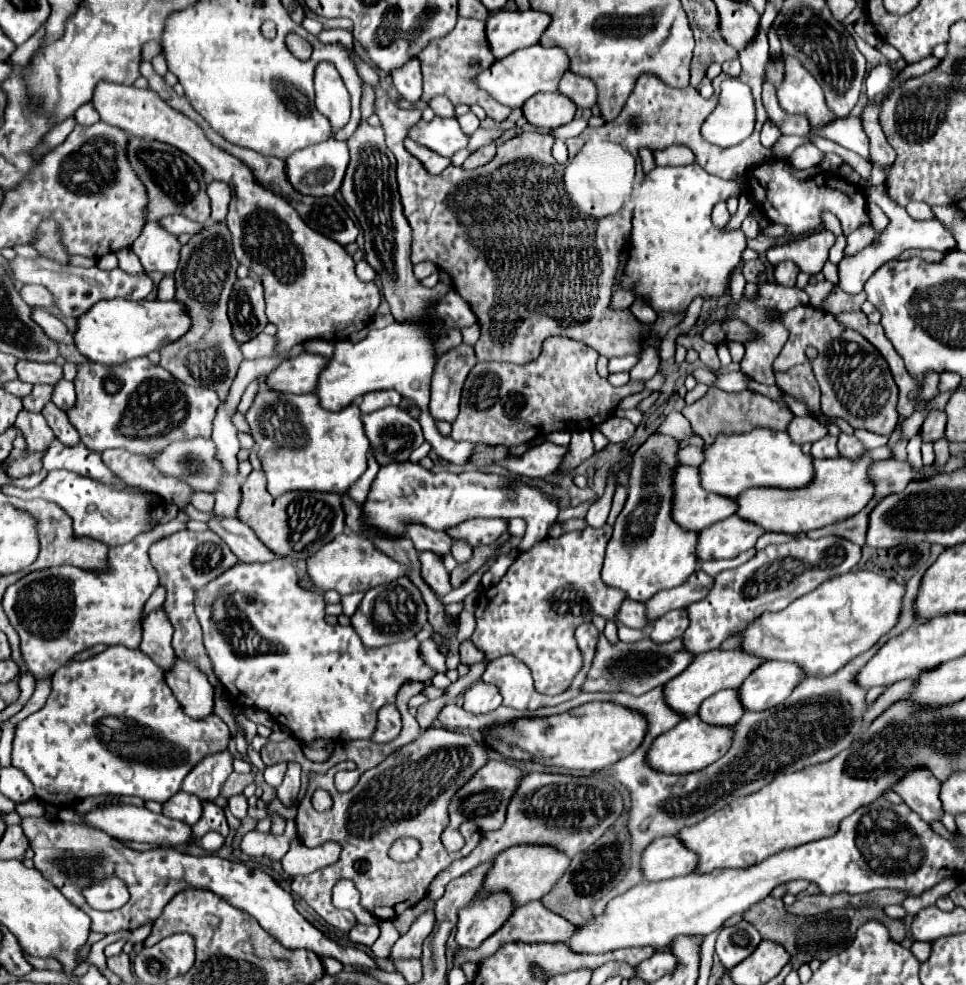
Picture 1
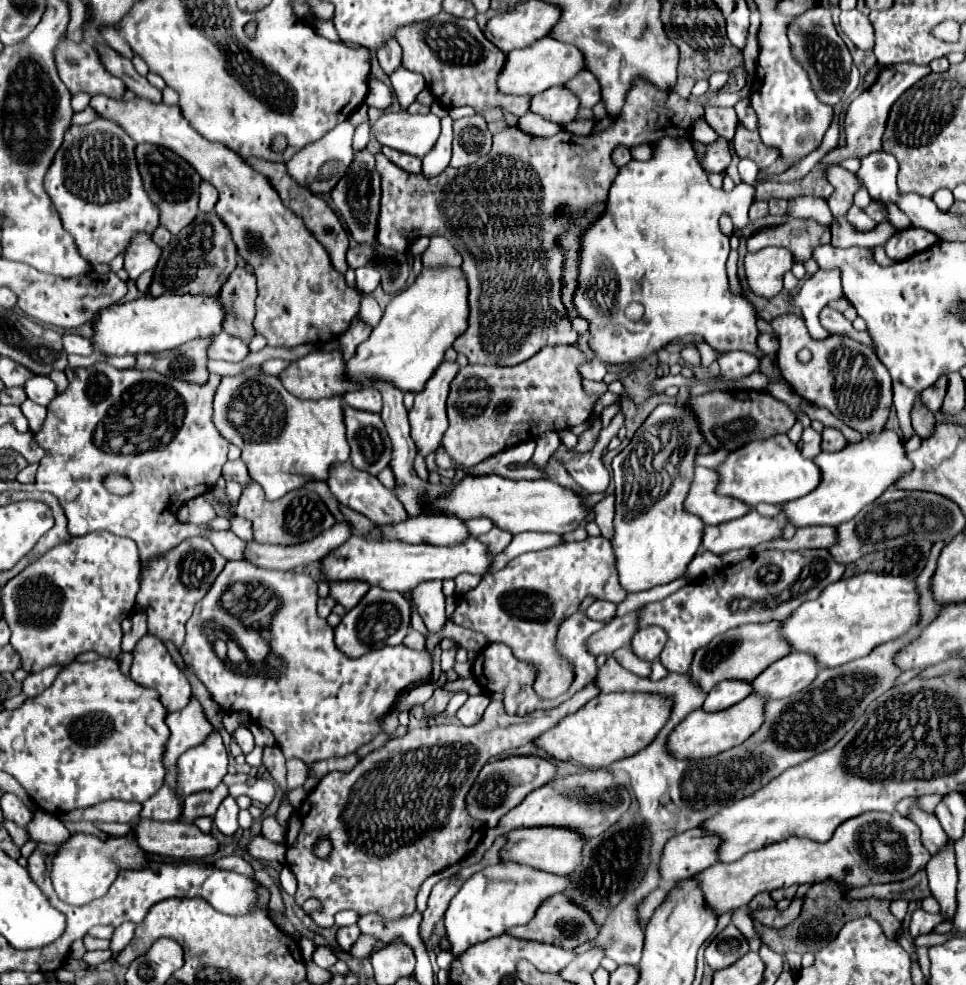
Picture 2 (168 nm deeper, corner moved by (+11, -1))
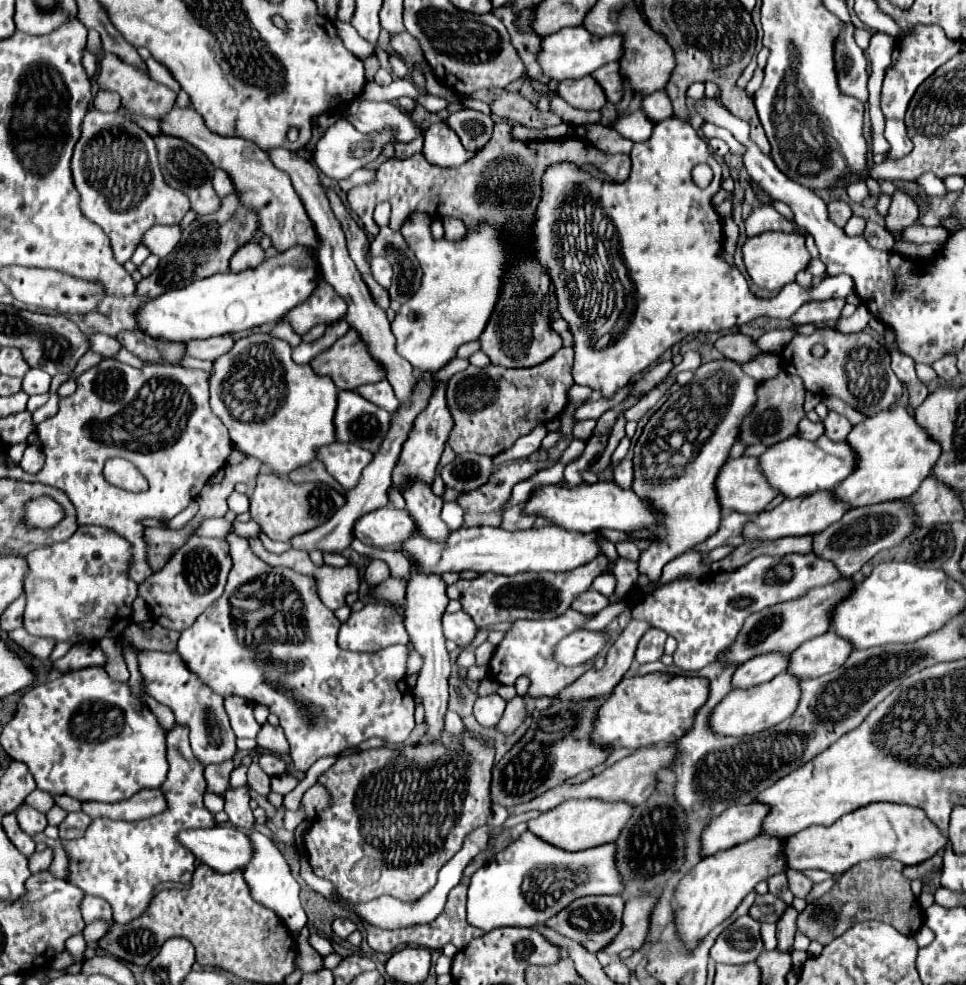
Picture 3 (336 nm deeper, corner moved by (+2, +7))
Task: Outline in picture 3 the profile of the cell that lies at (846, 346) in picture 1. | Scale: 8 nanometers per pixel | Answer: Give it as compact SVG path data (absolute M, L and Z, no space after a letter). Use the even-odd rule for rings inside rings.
M817 328L811 336L797 334L781 350L781 364L785 372L797 374L809 392L821 396L837 396L867 418L889 410L903 392L899 378L891 370L889 350L885 350L885 346L867 332L841 334L833 328ZM813 344L823 344L827 348L827 354L817 362L809 358L809 350Z

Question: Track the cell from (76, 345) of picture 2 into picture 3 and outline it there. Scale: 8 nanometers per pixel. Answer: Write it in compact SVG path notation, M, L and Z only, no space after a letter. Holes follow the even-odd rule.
M99 332L89 336L89 344L91 344L93 352L97 352L97 354L101 354L105 358L115 356L115 352L121 348L121 344L115 338L111 338L107 334L99 334Z

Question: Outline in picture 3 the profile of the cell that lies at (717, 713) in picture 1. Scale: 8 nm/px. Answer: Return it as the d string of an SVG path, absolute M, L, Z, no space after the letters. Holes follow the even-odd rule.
M769 654L765 658L755 658L735 670L731 684L733 688L745 690L745 688L769 682L777 674L785 672L785 668L787 668L787 658L777 658L775 654Z

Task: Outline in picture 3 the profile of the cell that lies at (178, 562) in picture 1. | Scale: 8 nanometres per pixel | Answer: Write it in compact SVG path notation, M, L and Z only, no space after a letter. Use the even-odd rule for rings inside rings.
M191 536L157 574L139 586L139 596L149 604L157 624L169 630L185 630L215 598L221 596L229 570L231 556L225 540Z

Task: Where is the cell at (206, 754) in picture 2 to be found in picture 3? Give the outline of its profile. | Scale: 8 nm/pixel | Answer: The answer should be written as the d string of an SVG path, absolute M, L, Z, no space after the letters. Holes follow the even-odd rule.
M143 650L139 652L139 672L145 678L147 692L161 704L169 706L177 718L179 724L185 724L191 728L189 740L193 754L203 766L209 764L221 764L227 760L233 760L237 748L235 748L235 734L229 726L227 712L223 708L223 698L209 690L195 674L191 674L175 652L153 652Z

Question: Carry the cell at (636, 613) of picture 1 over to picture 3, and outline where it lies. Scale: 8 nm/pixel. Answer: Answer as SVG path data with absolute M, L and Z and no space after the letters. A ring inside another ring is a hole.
M587 590L585 594L577 596L573 602L573 610L581 610L581 614L597 614L601 612L605 606L609 604L609 598L595 592L595 590Z

